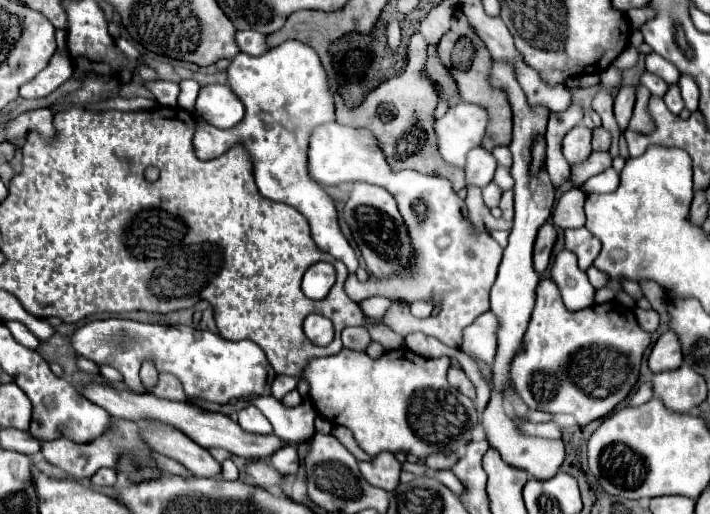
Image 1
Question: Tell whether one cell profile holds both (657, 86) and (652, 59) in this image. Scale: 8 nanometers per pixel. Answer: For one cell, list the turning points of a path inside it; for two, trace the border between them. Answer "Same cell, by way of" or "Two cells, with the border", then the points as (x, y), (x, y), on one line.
Two cells, with the border (646, 71), (651, 72), (652, 74), (656, 74), (656, 76), (659, 76), (660, 78), (662, 78), (662, 80), (665, 80), (666, 84), (669, 85)

